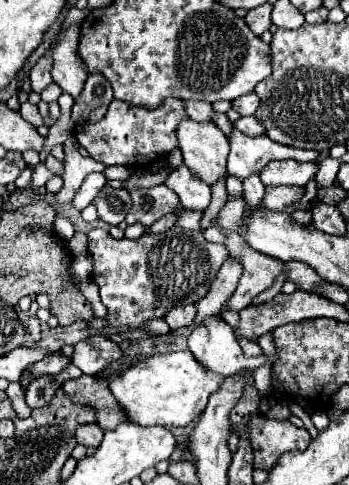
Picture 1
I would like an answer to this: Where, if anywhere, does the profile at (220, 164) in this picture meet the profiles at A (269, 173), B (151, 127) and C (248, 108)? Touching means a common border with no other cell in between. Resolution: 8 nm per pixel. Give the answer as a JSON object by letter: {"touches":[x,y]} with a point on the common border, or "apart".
{"A":"apart","B":{"touches":[177,129]},"C":"apart"}

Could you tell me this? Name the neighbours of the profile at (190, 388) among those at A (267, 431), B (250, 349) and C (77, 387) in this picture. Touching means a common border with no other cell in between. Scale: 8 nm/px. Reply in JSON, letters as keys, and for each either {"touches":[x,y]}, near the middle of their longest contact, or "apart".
{"A":"apart","B":"apart","C":{"touches":[116,401]}}

